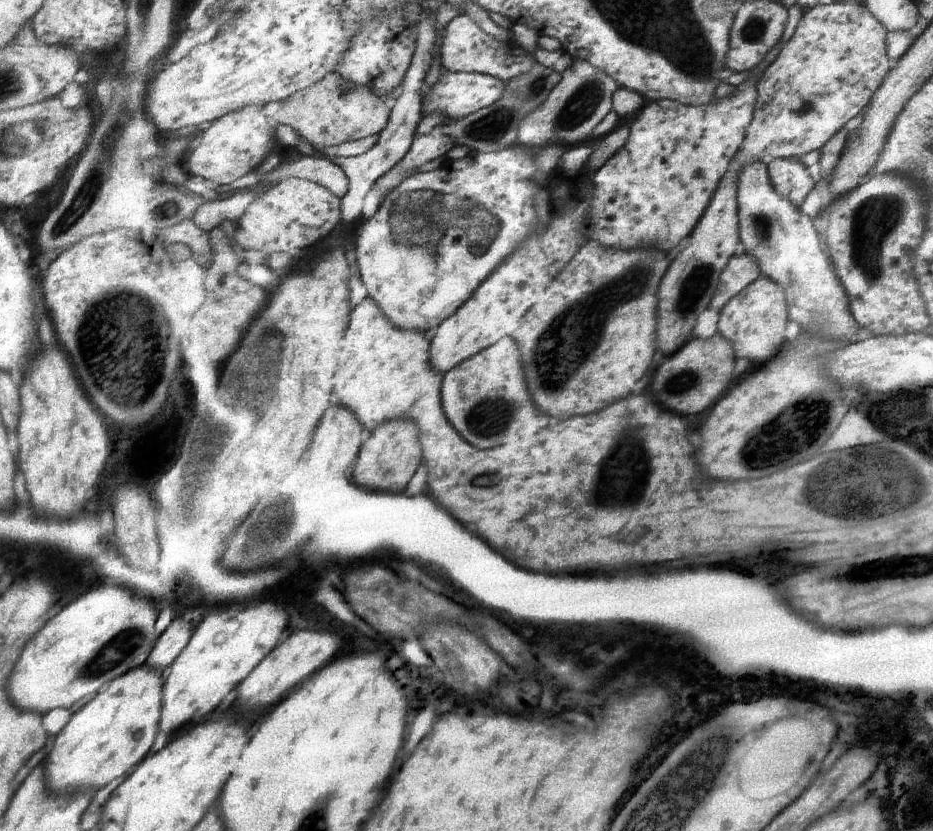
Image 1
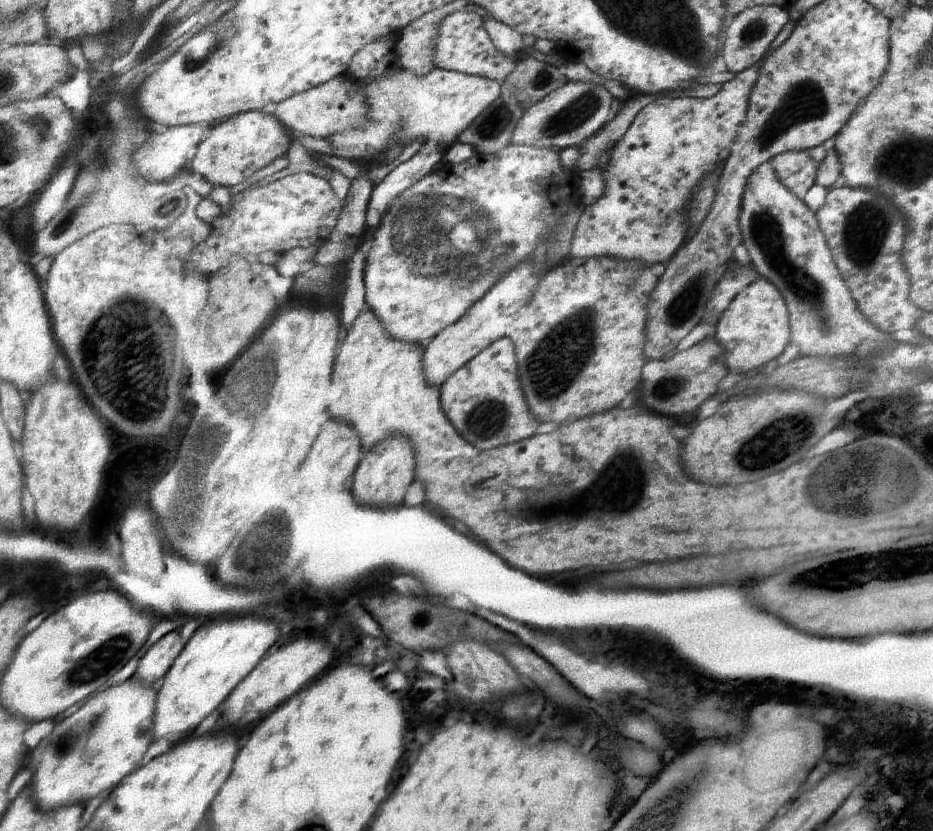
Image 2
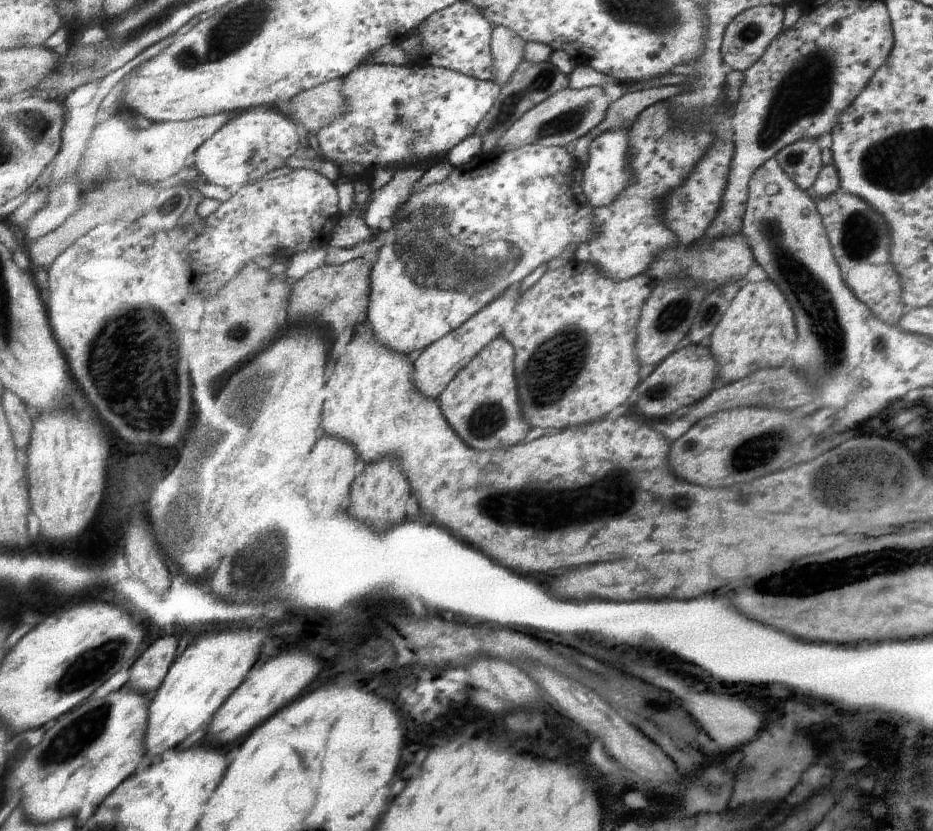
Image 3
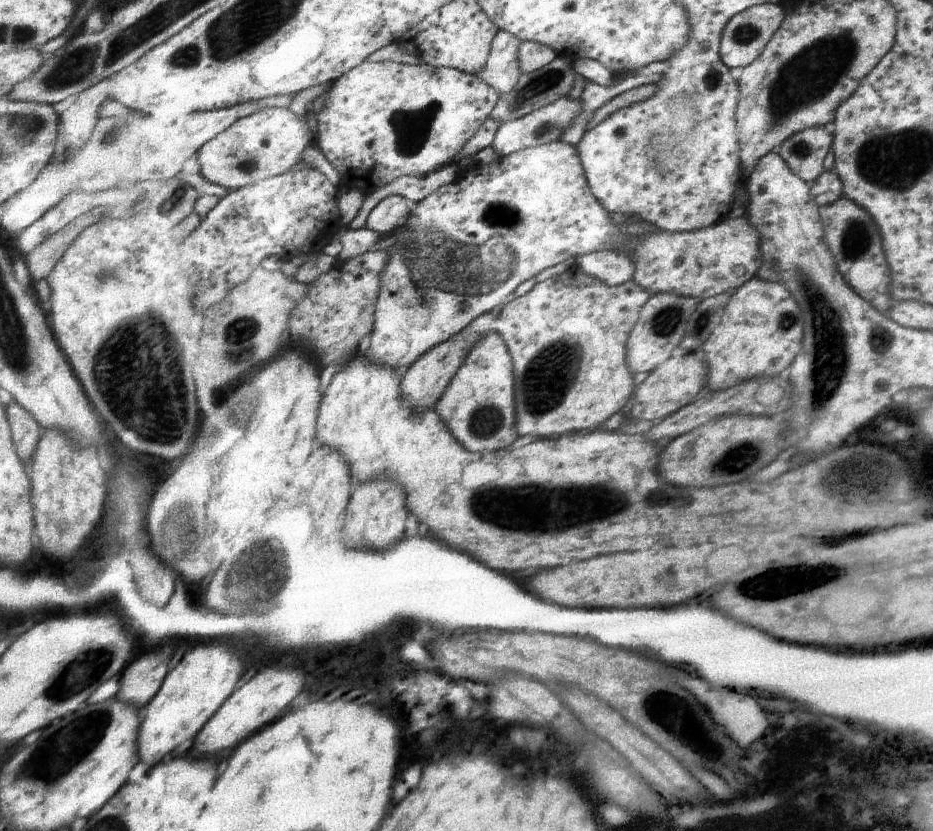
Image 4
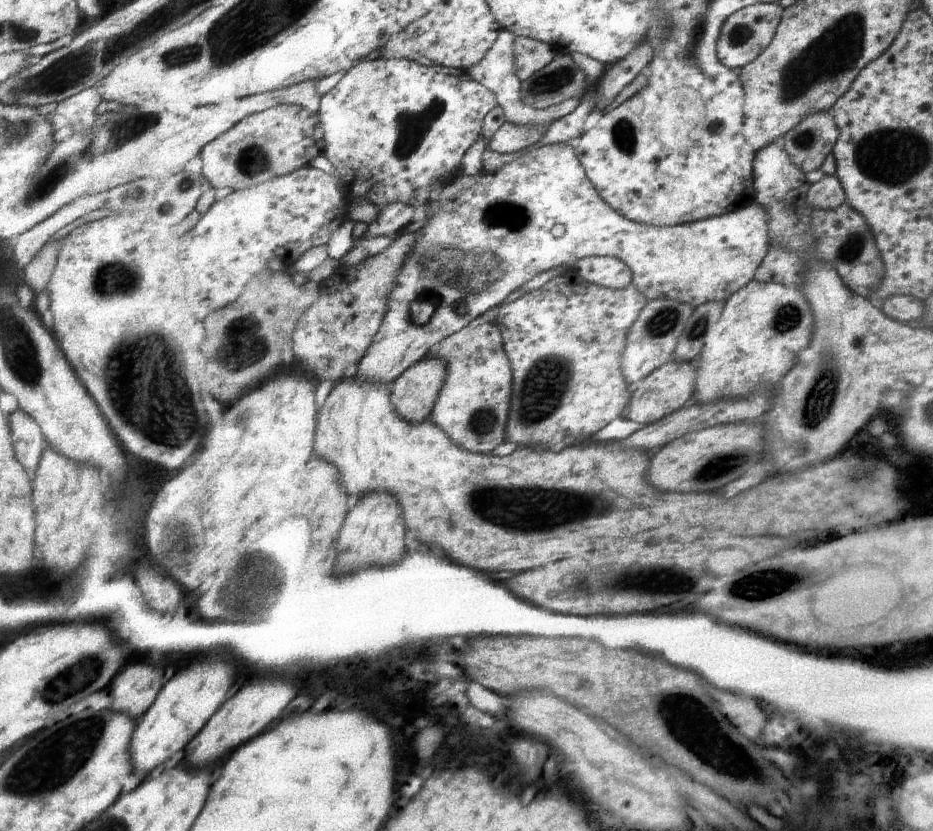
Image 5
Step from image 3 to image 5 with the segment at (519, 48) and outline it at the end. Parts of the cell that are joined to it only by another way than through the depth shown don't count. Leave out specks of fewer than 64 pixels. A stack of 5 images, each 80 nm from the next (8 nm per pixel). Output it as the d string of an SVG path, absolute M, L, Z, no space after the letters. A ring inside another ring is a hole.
M503 29L500 32L500 36L497 37L495 44L486 53L486 56L476 66L468 70L472 77L493 91L497 97L497 104L502 107L506 121L510 124L521 124L524 126L529 124L543 125L546 121L552 123L558 120L558 118L562 118L565 114L572 112L579 104L582 96L580 93L547 109L535 109L534 107L528 106L528 104L524 104L521 92L521 80L517 77L514 64L515 37L512 32Z

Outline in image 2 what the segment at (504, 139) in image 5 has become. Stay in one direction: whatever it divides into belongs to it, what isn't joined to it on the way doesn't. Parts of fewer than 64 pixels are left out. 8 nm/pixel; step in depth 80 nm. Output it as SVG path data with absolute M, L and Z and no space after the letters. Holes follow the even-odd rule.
M596 73L594 81L566 81L560 88L547 94L537 103L530 103L523 111L522 118L514 126L510 144L530 145L541 149L562 150L569 146L582 147L583 142L589 139L595 132L602 128L608 119L612 117L612 112L616 107L611 93L610 83L607 80L596 83Z

